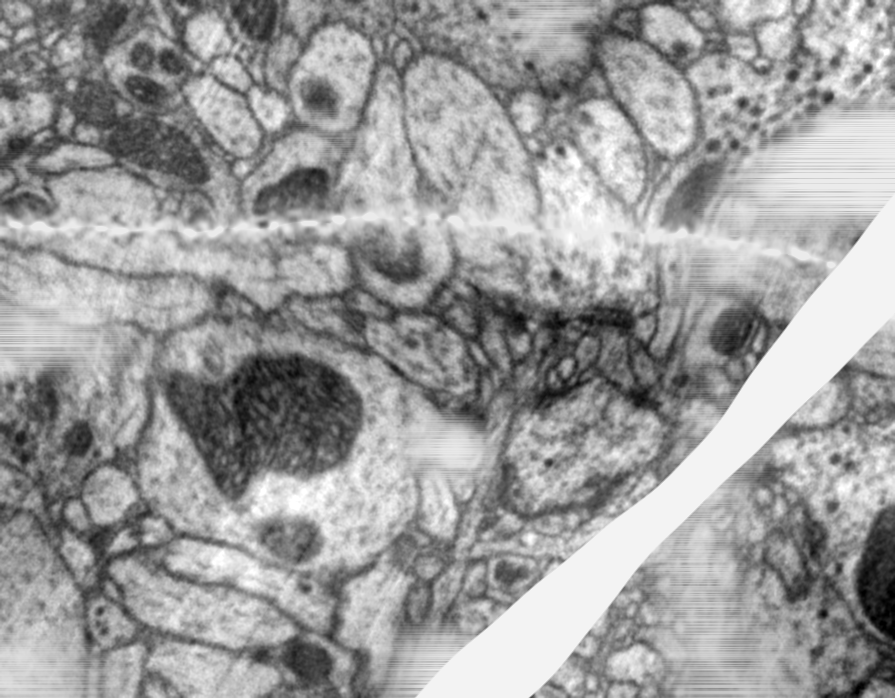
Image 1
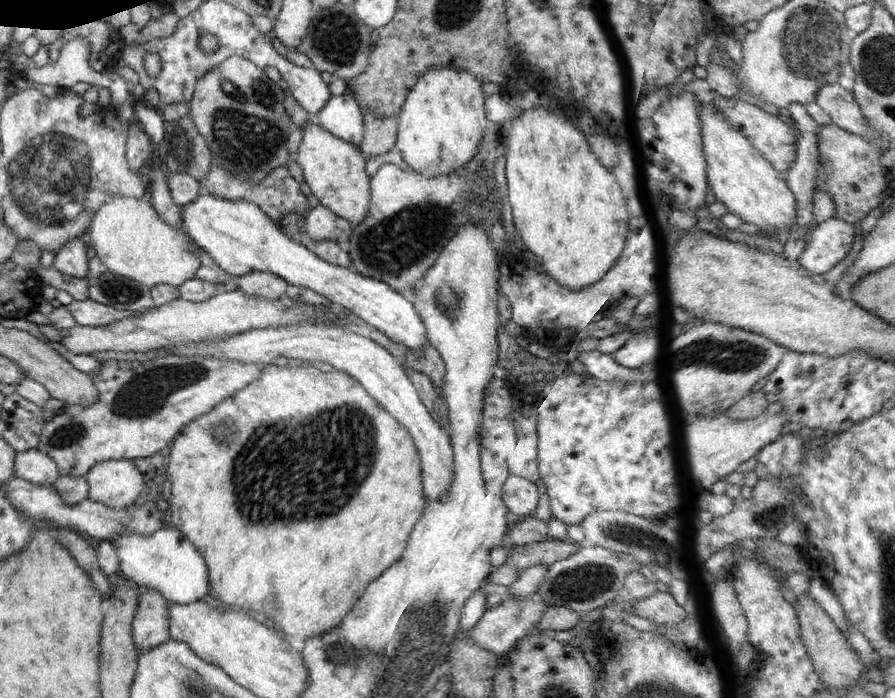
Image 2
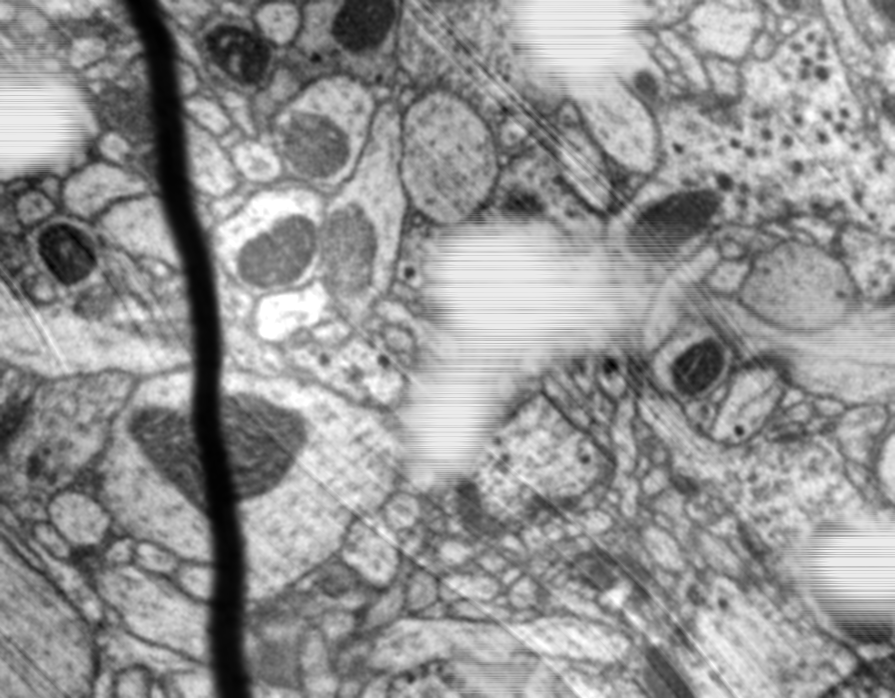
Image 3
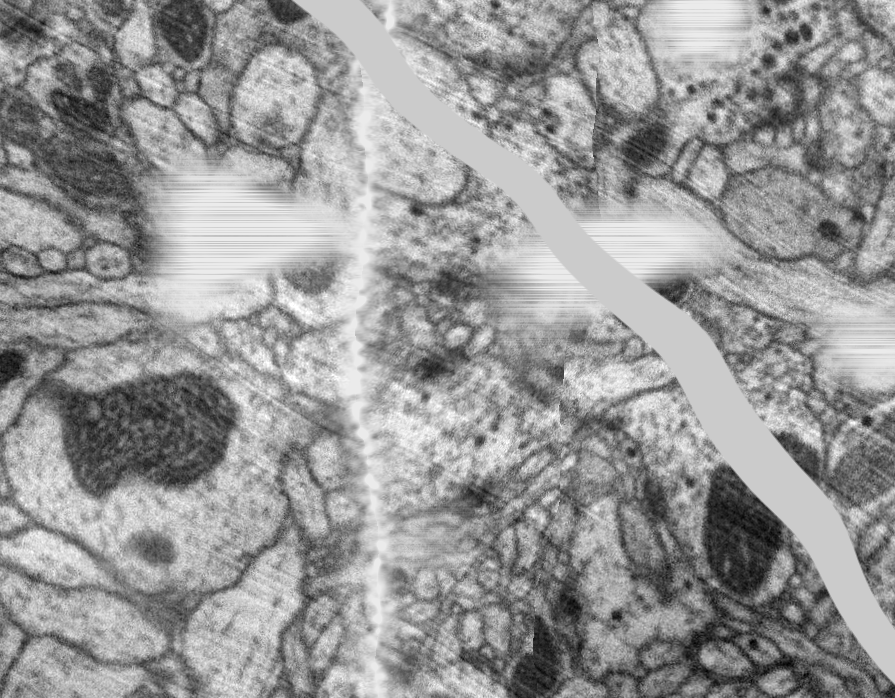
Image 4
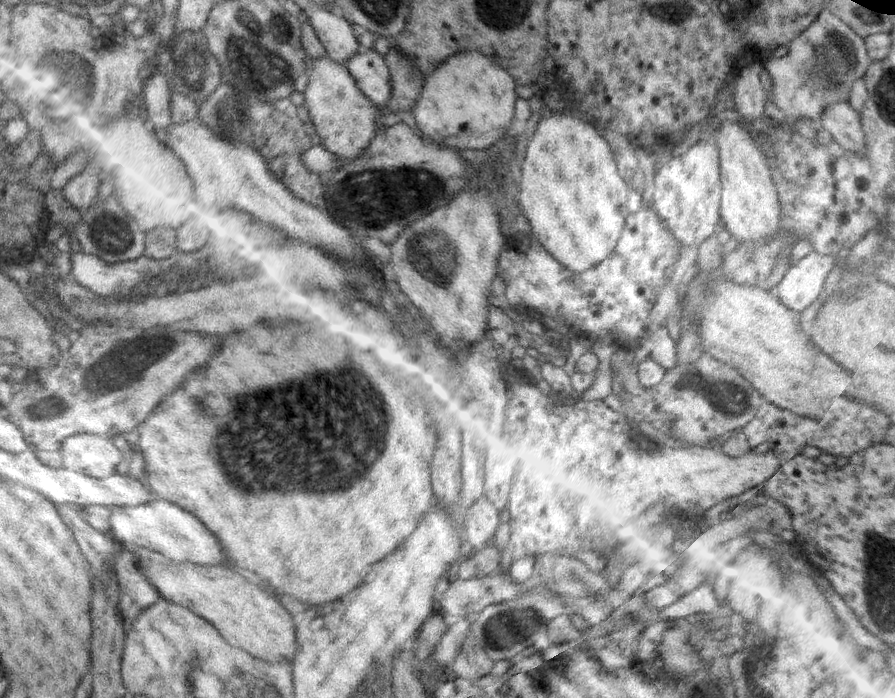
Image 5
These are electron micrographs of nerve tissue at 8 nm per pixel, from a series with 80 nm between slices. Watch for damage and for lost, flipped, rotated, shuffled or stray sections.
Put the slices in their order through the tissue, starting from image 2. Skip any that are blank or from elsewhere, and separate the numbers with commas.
2, 5, 4, 1, 3

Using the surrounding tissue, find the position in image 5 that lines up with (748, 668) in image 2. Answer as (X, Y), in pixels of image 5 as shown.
(758, 652)

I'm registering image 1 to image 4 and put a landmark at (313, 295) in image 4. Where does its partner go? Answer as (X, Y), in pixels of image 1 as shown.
(397, 288)

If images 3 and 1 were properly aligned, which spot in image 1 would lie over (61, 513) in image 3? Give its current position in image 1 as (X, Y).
(96, 489)

